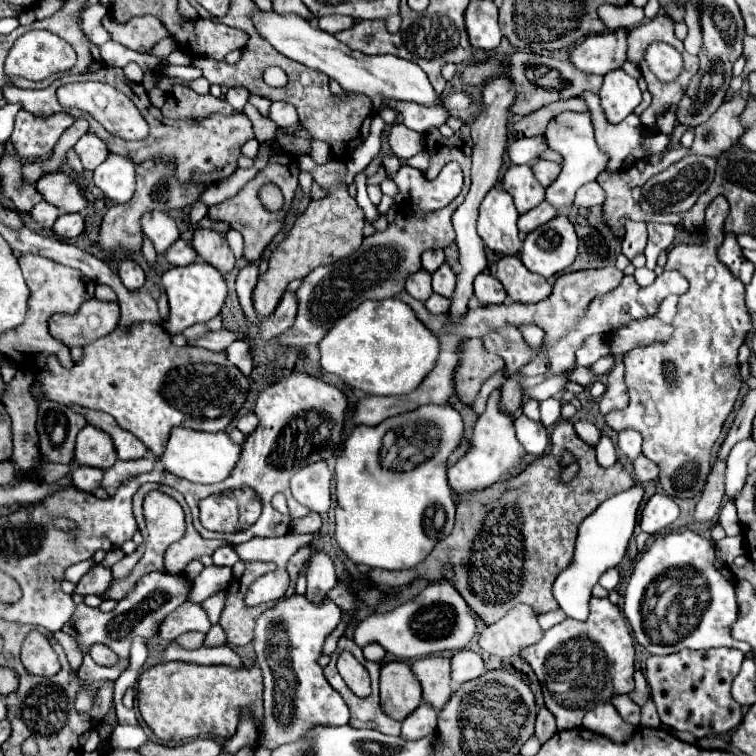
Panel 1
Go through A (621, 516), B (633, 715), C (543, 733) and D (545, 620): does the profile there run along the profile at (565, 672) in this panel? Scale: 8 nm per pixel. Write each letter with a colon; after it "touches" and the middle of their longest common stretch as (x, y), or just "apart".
A: touches (588, 613)
B: touches (617, 695)
C: touches (553, 716)
D: touches (554, 625)

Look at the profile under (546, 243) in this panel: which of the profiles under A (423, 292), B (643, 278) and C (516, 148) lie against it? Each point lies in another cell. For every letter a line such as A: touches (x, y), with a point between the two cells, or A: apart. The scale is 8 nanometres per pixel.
A: apart
B: apart
C: apart

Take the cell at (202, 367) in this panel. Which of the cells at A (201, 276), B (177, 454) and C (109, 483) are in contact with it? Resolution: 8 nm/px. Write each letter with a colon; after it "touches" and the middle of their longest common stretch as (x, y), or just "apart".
A: touches (165, 328)
B: touches (186, 428)
C: touches (153, 457)

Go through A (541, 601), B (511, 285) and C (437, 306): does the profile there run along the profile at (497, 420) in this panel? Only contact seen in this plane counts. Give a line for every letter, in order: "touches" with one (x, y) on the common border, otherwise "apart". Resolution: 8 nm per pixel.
A: touches (485, 487)
B: apart
C: apart

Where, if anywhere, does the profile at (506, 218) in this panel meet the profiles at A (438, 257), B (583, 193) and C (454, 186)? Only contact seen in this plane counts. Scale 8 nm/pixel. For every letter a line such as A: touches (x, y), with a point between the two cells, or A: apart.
A: apart
B: apart
C: apart

